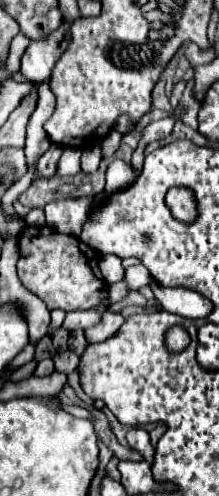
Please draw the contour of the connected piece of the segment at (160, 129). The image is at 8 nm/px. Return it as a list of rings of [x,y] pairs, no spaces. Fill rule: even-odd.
[[[172,113],[172,115],[166,115],[164,119],[160,121],[154,121],[150,123],[146,129],[144,129],[144,135],[142,135],[142,143],[150,143],[150,141],[160,141],[160,139],[166,139],[172,129],[174,129],[174,123],[180,119],[178,113]]]

